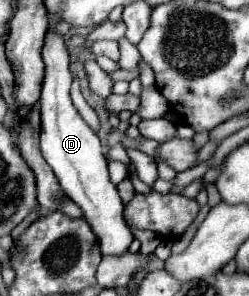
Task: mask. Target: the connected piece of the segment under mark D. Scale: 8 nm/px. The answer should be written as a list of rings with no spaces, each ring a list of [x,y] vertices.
[[[50,17],[50,31],[46,33],[42,59],[46,63],[46,77],[40,97],[40,113],[42,113],[42,133],[40,133],[40,147],[46,163],[52,167],[54,175],[58,177],[60,187],[64,193],[76,201],[82,211],[84,219],[96,233],[100,241],[102,255],[116,255],[128,251],[134,235],[124,223],[122,211],[122,199],[114,187],[114,183],[108,177],[108,165],[104,161],[104,153],[100,147],[98,135],[92,131],[92,127],[82,119],[78,109],[72,105],[70,99],[70,55],[64,47],[64,37],[54,33],[52,27],[58,23],[58,17]]]

